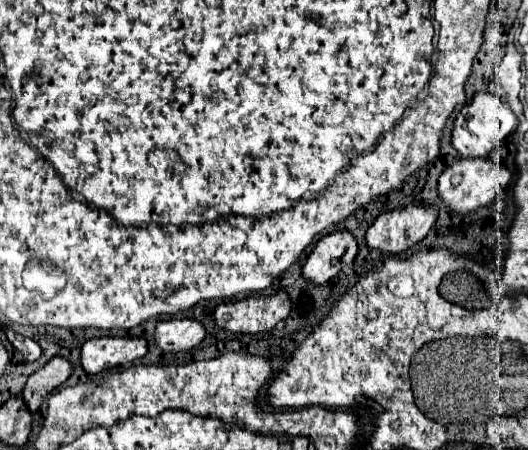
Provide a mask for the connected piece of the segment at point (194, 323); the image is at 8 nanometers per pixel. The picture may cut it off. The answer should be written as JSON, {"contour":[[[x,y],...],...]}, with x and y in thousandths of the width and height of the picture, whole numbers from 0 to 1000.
{"contour":[[[328,707],[301,716],[294,729],[294,764],[313,782],[362,778],[388,756],[388,724],[369,707]]]}

